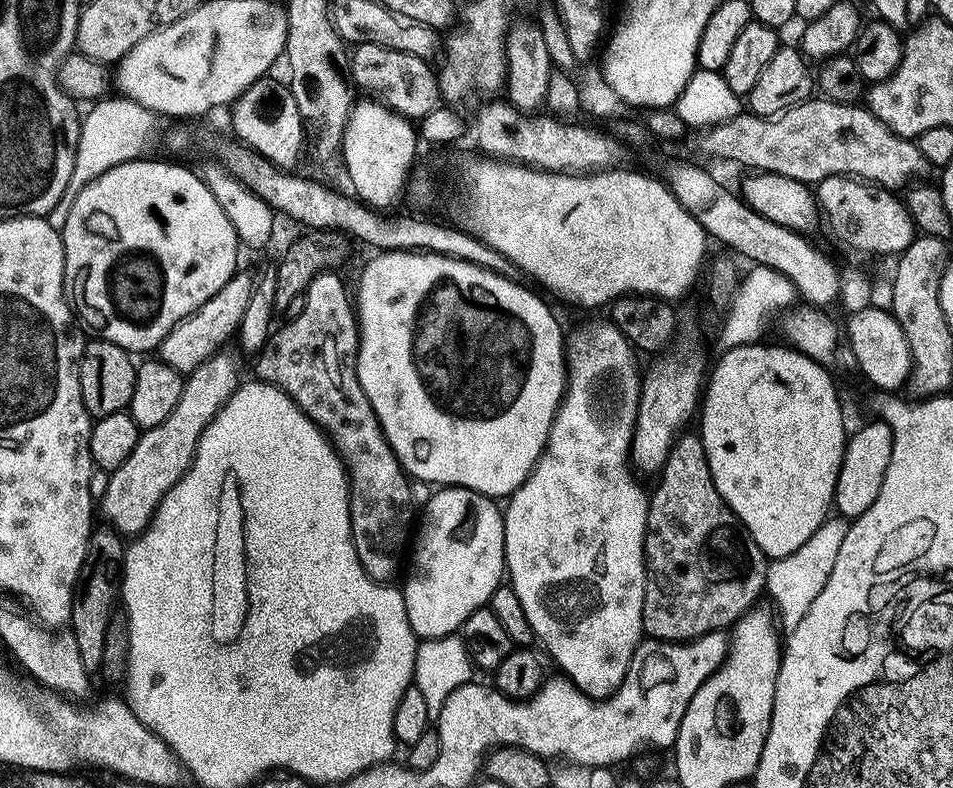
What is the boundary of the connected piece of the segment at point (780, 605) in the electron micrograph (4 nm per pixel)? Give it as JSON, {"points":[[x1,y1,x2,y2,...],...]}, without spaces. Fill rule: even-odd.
{"points":[[829,518,822,526,818,526,818,530,814,530,814,534,810,534,810,538,806,538,806,542,802,542,802,546,798,546,798,550,794,550,794,554,777,556,769,563,764,586,767,599,772,599,771,607,781,629,791,630,798,626,806,610,810,610,814,598,822,594,822,586,826,586,830,573,834,571,838,549,842,547,842,538,846,538,848,526,847,519]]}

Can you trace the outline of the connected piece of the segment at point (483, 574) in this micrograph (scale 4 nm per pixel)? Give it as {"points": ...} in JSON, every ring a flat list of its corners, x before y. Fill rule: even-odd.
{"points":[[444,486,433,492,436,493,433,496,431,493,423,501,424,513,421,516,419,513,418,527,414,532,414,547,410,552,412,569,408,572,408,581,402,584,406,618,413,634,421,641,459,633,466,618,470,618,474,610,485,607,491,601,494,590,500,587,506,576,504,518,501,509,496,509,497,501,491,496,475,492,472,488]]}

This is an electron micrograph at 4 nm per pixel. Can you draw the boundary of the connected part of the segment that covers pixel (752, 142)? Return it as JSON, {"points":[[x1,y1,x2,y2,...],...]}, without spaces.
{"points":[[809,98,795,104,793,108,787,108,779,116,735,116,721,124,712,125,701,136,704,137,700,140,700,152,704,156,741,164,748,168,744,170,751,170,753,173,777,172,780,176,794,178,809,186,815,186,831,176,855,176,878,184,881,188,904,190,917,178,927,177,924,175,930,172,930,165,926,158,922,158,922,150,918,150,915,139,894,134,894,130,874,118,867,106,859,103,840,104,825,98]]}

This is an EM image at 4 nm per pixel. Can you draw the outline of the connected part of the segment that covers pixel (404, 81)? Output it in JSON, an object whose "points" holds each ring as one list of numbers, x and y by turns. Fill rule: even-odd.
{"points":[[361,42,355,45,350,56,350,80,359,91,360,88,364,91,361,93,371,94,398,115,419,122,434,111,442,100,442,84,436,81,432,66,429,61,417,56]]}

